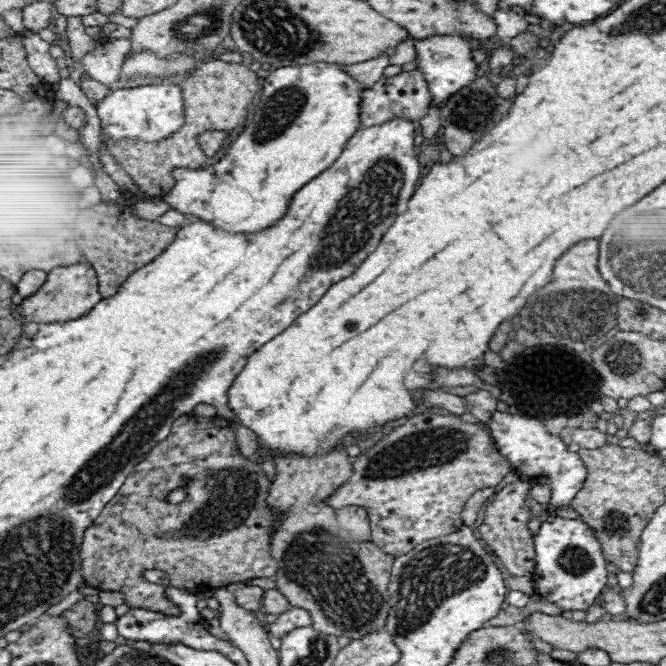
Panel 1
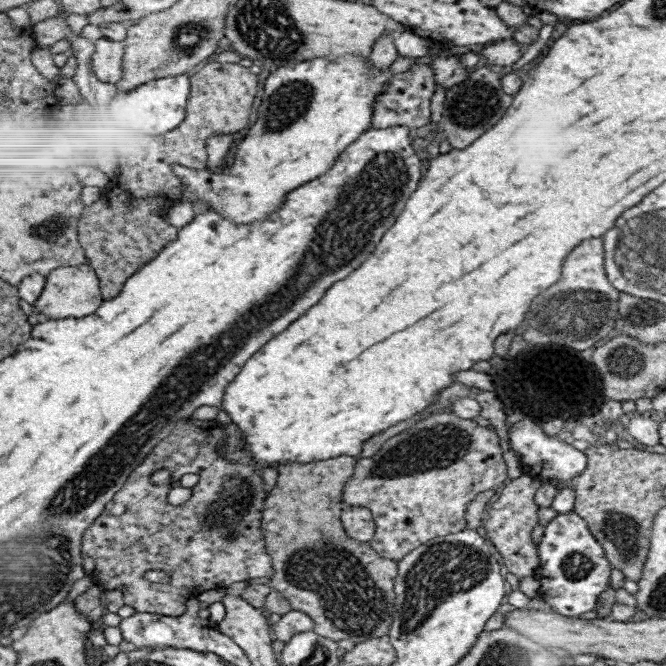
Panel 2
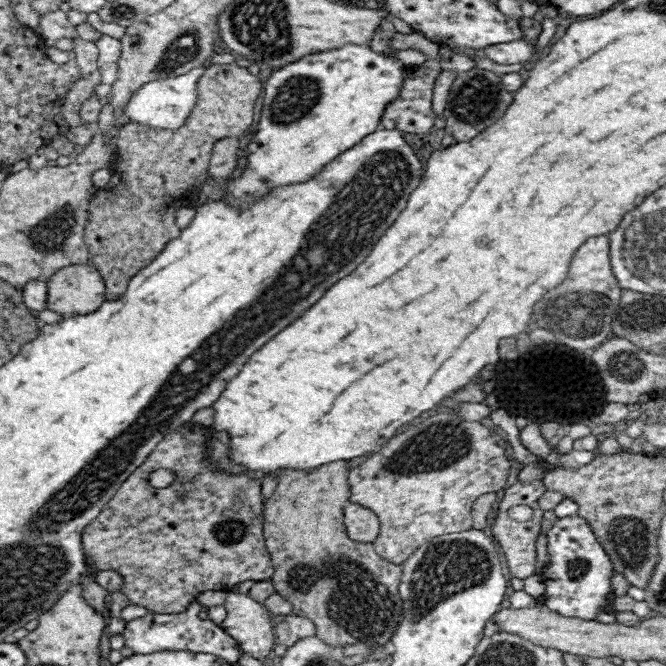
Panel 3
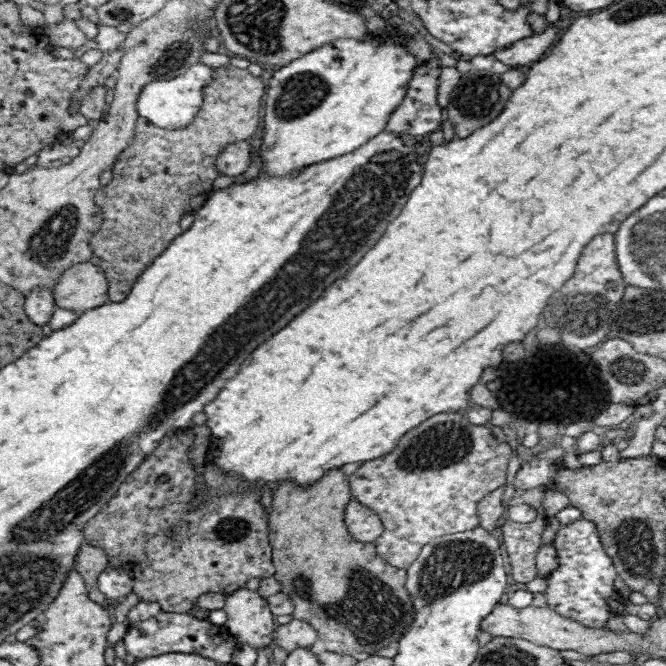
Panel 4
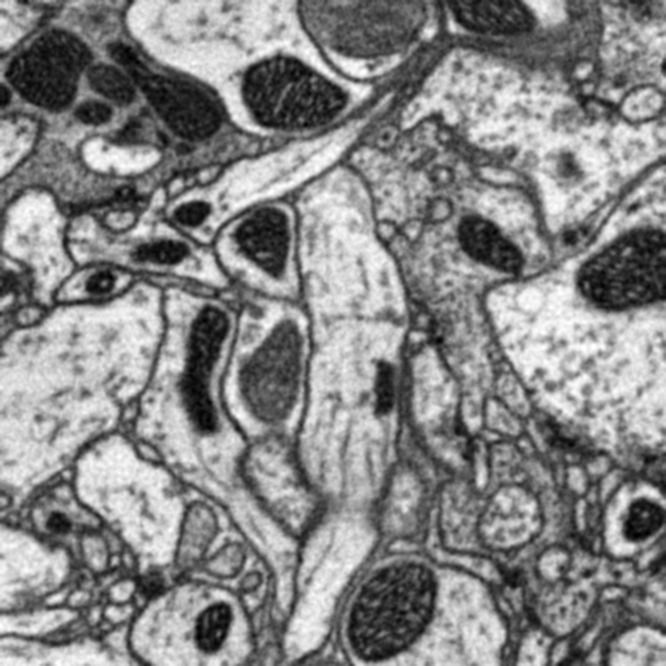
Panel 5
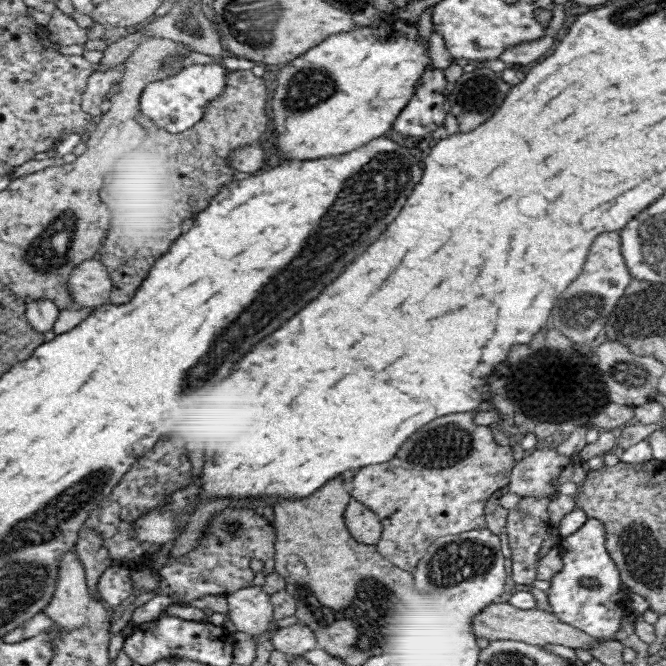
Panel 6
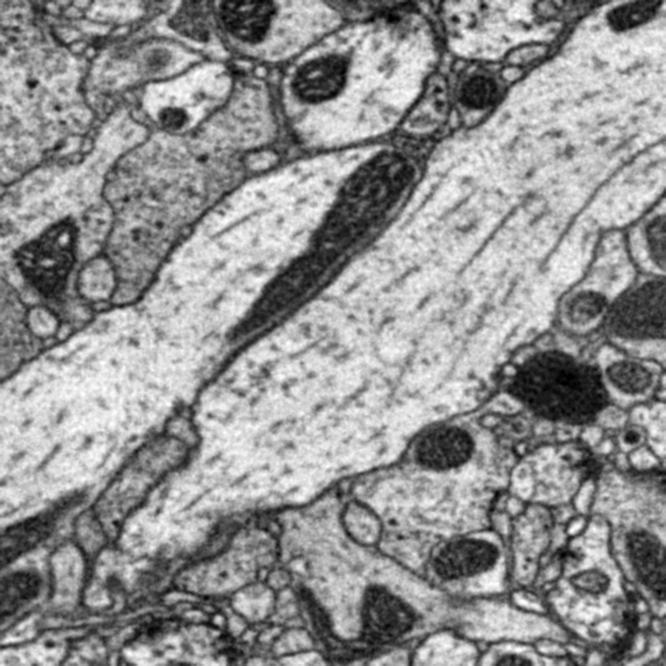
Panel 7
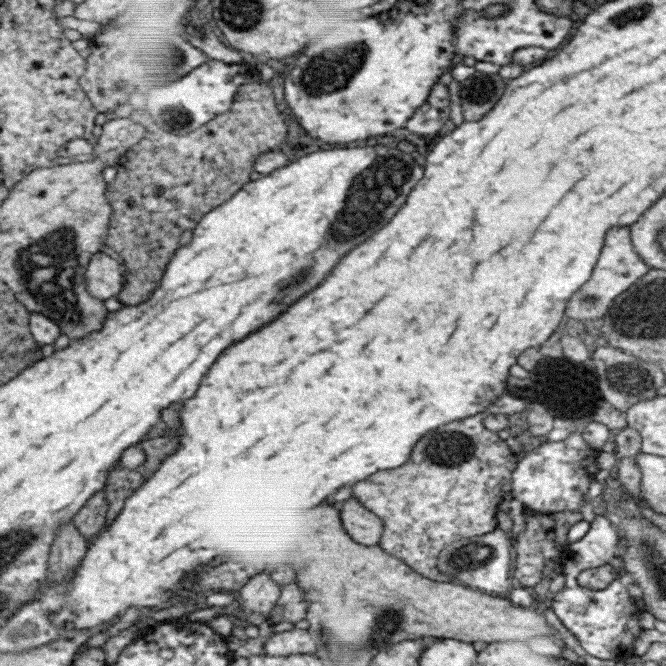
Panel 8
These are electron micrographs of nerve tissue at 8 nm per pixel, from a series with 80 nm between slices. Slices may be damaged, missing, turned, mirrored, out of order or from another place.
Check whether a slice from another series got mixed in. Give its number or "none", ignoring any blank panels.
5

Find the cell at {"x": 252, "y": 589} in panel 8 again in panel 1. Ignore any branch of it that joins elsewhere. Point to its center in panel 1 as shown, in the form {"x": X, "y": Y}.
{"x": 242, "y": 628}

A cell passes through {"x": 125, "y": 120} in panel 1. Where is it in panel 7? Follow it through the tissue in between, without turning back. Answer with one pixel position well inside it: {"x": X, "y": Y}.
{"x": 178, "y": 105}

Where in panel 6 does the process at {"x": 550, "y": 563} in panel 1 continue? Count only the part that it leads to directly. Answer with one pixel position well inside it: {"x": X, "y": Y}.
{"x": 597, "y": 612}

